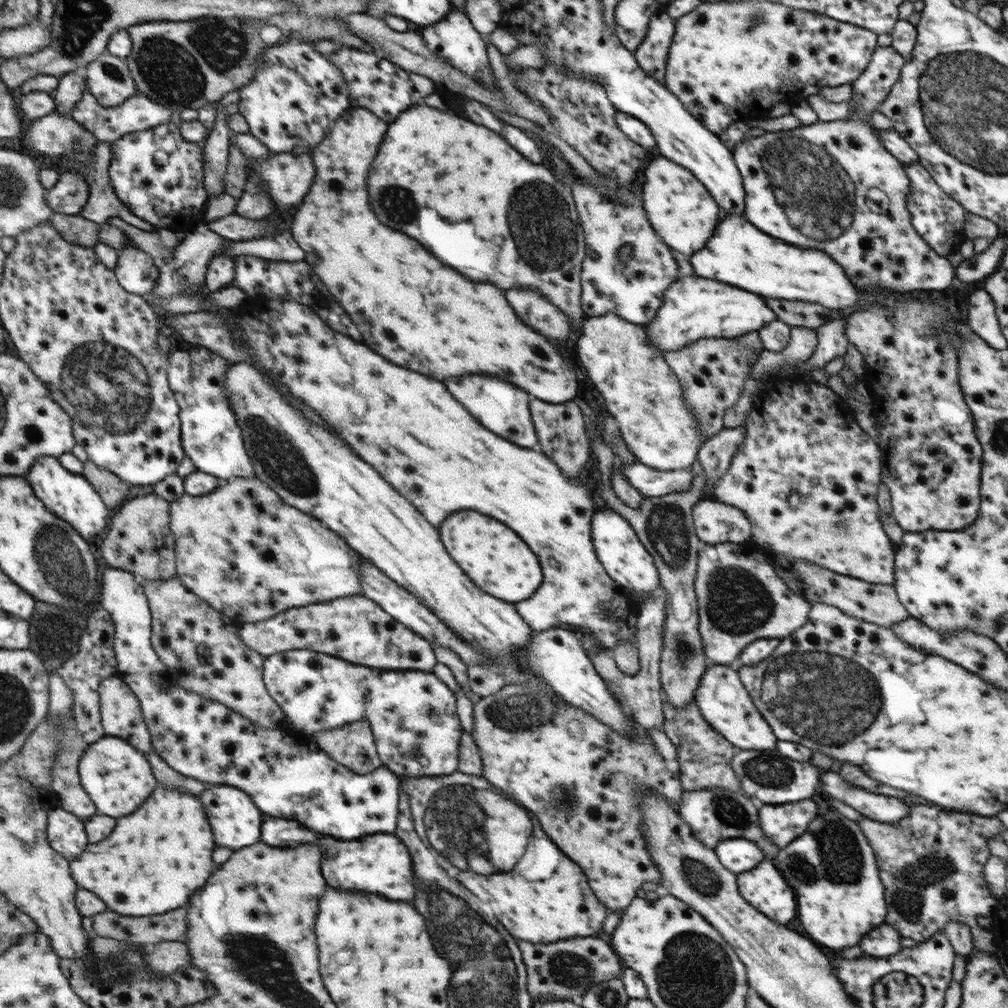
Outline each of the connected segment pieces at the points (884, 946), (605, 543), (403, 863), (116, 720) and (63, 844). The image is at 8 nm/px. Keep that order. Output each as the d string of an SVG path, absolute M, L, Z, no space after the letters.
M884 924L864 937L859 947L870 957L889 958L903 948L900 944L901 938L895 927Z
M603 507L597 508L591 531L594 535L596 555L607 569L607 573L619 583L621 588L635 594L651 594L660 590L662 579L659 577L659 569L650 552L643 546L643 541L638 537L637 531L623 515L610 509L603 509Z
M376 833L352 842L330 838L330 848L326 846L326 851L328 858L323 860L323 871L330 886L343 891L372 892L392 900L412 900L416 896L414 859L403 839L395 834Z
M121 677L102 681L101 711L109 736L118 736L135 744L147 754L155 750L141 700L132 687Z
M56 808L50 815L48 829L52 846L69 860L78 860L90 846L86 824L72 811Z

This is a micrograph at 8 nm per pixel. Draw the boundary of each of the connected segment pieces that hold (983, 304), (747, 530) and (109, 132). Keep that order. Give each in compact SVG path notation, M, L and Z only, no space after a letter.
M976 289L969 297L968 326L992 348L1004 350L1007 340L996 318L995 304L984 289Z
M702 498L693 507L693 525L703 545L739 543L751 538L753 532L746 511L708 498Z
M86 90L84 98L79 102L77 110L72 112L73 116L78 122L81 122L89 128L101 142L116 142L121 140L127 134L138 132L140 130L148 130L156 128L164 123L172 122L174 111L163 104L154 102L146 94L138 94L126 101L123 105L108 108L104 106L100 99L90 91Z

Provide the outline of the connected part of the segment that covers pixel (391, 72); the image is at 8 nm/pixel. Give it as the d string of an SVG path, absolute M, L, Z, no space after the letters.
M338 45L338 48L338 51L328 57L348 78L357 104L373 111L381 119L384 119L384 122L394 122L398 118L398 114L414 104L420 104L420 100L424 100L428 94L432 94L436 90L433 80L402 70L396 66L397 64L390 62L377 52L353 49L345 45Z

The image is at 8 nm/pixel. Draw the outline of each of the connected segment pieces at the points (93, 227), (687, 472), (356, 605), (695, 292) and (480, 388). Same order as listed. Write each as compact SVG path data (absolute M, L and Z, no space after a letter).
M57 213L51 223L70 242L95 247L101 242L102 225L84 217L84 215Z
M642 463L621 464L617 468L630 486L638 493L661 497L670 493L688 491L695 477L692 467L680 470L661 471Z
M363 594L303 606L298 610L288 610L288 614L278 614L276 618L269 618L268 622L241 625L244 642L268 657L291 650L308 648L308 650L320 650L324 654L332 654L338 658L348 658L350 662L356 662L362 666L384 668L384 670L427 670L433 672L434 665L438 663L435 651L427 639L422 638L411 627L404 626L404 623L400 623L391 614L388 614L379 603L366 598Z
M694 274L681 278L666 290L664 305L658 310L656 318L644 325L650 335L651 345L666 354L671 350L683 349L702 338L738 338L778 320L778 315L764 304L760 296L744 292L746 290L726 286L724 282L698 278Z
M478 376L478 378L445 378L442 382L447 390L482 423L484 427L495 434L508 438L508 442L516 442L518 446L528 449L539 449L539 442L531 419L529 409L530 394L518 390L514 384L508 384L498 378Z

